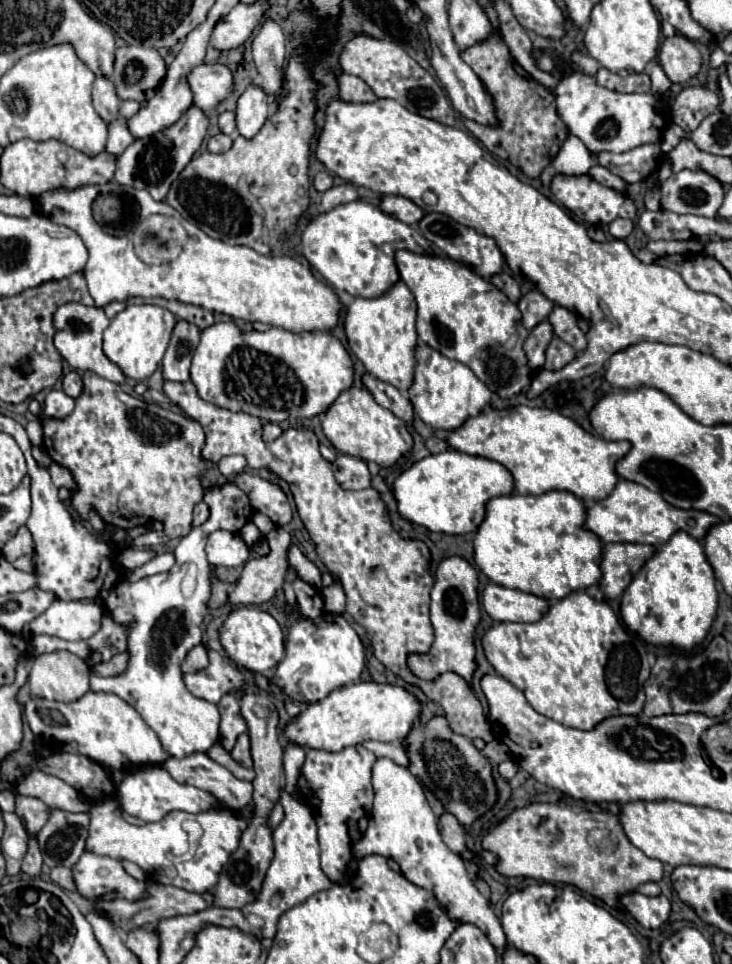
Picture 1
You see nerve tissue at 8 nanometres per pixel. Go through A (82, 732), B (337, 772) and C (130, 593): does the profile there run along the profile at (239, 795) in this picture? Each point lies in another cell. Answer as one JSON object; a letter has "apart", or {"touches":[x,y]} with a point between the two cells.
{"A":{"touches":[162,761]},"B":"apart","C":{"touches":[187,754]}}

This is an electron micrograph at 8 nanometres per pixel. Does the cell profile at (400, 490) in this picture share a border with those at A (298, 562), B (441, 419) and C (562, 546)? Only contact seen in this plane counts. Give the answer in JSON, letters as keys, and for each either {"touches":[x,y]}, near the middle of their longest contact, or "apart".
{"A":"apart","B":"apart","C":{"touches":[486,507]}}

